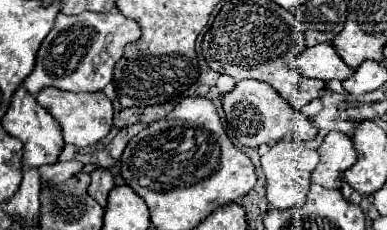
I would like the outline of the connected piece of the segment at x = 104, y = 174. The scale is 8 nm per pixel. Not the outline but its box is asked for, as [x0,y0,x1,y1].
[88,168,114,206]

